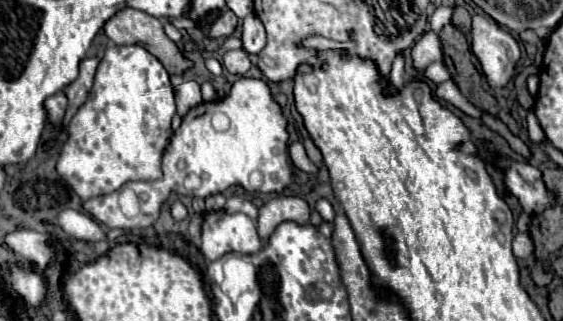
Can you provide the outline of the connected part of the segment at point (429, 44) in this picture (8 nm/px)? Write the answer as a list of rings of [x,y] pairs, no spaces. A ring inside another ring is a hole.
[[[426,31],[412,47],[412,61],[416,69],[426,69],[434,61],[442,61],[442,43],[438,33]]]

